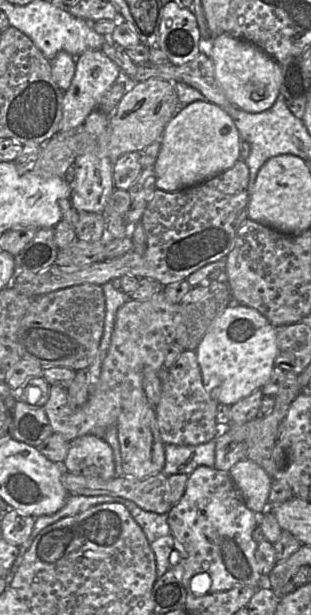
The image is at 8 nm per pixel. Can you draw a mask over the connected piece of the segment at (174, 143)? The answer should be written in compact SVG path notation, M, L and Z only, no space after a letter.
M209 101L180 105L161 136L160 152L153 166L156 188L177 192L212 179L237 162L240 144L237 127L221 107Z

